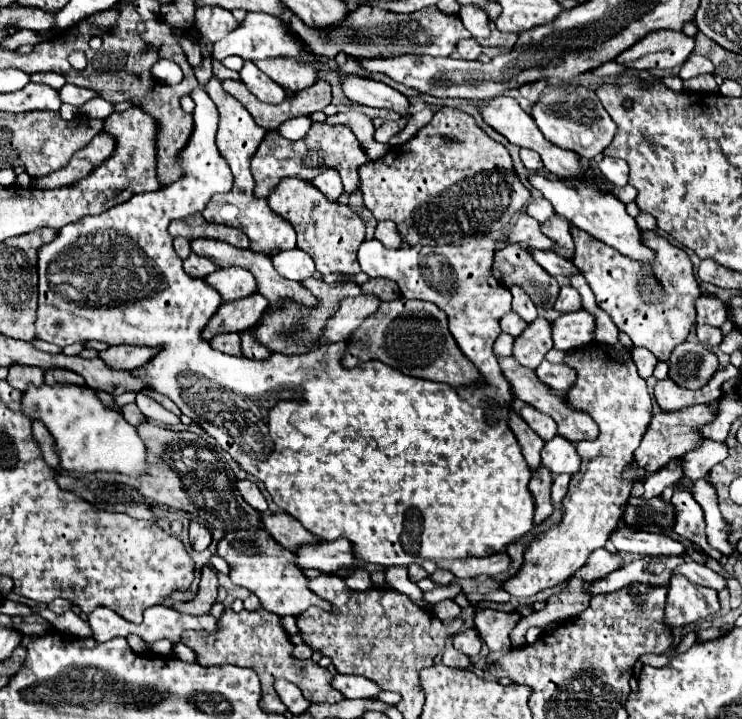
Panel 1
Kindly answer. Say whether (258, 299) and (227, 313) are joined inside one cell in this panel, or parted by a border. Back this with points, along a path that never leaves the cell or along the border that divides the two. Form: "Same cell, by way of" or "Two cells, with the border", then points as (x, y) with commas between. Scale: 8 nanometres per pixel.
Same cell, by way of (252, 315), (233, 322)

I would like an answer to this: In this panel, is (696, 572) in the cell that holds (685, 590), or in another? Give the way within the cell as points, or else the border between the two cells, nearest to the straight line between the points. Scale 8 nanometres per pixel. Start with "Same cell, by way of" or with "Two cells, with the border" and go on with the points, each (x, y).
Two cells, with the border (672, 576), (684, 575), (689, 581), (713, 588), (718, 592)

